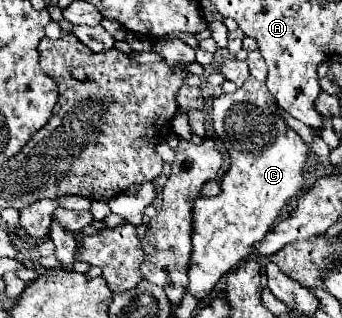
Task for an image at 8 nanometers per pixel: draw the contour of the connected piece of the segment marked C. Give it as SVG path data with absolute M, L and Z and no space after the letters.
M247 78L245 84L233 94L213 98L211 116L215 136L221 146L225 146L231 162L221 180L221 194L215 198L197 198L193 204L193 254L189 262L187 292L197 298L209 296L213 286L227 270L231 270L247 254L253 254L253 244L263 240L263 236L271 230L287 200L303 190L303 174L309 154L309 144L303 142L303 138L285 124L285 120L277 114L277 104L269 96L267 86L255 78Z

